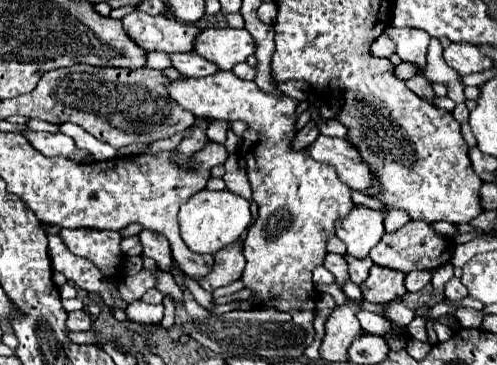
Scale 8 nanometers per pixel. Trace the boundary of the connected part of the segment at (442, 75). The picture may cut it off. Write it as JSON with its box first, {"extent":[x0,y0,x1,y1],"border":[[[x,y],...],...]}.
{"extent":[423,39,465,105],"border":[[[431,39],[431,43],[429,43],[429,55],[427,55],[427,65],[425,65],[423,75],[432,84],[445,83],[449,87],[447,97],[453,99],[457,105],[465,103],[461,77],[443,61],[443,47],[437,39]]]}

